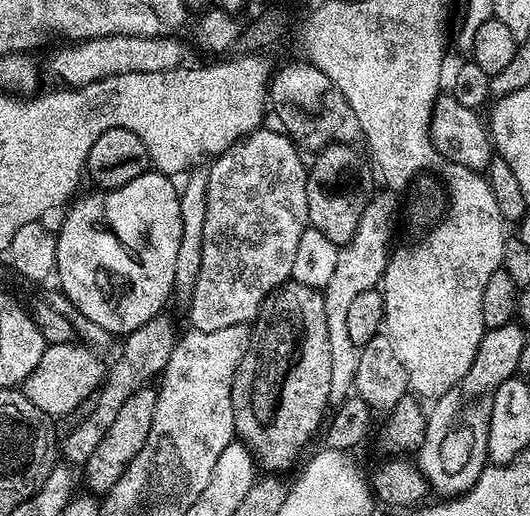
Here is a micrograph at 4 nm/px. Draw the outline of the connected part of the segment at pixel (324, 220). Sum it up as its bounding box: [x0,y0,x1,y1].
[307,144,377,246]

